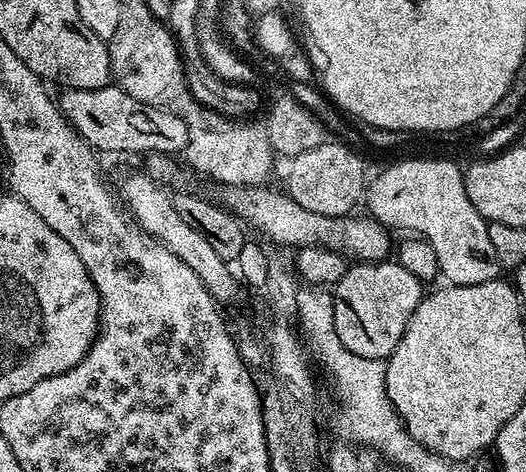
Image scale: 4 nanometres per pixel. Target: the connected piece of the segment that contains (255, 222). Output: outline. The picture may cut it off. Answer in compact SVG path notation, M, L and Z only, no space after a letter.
M258 189L254 193L254 201L246 201L242 205L241 216L248 222L251 230L259 229L270 243L277 245L320 245L323 249L331 249L334 253L341 253L347 259L355 262L385 261L391 256L391 230L370 215L347 215L344 217L329 217L326 213L308 211L308 207L300 207L290 198L289 193L274 189Z

